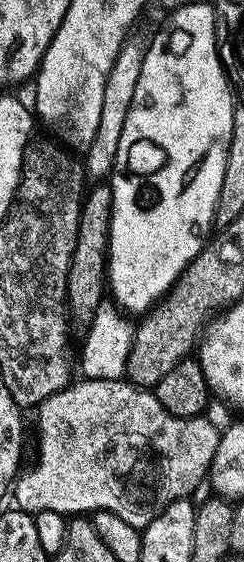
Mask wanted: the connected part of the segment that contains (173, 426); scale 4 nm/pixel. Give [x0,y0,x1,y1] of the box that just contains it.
[16,379,222,531]

